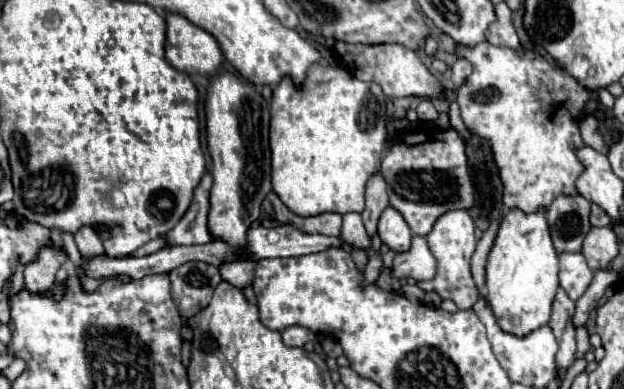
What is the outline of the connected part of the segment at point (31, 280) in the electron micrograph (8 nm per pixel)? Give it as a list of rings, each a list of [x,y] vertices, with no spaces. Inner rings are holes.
[[[42,250],[42,254],[38,254],[38,262],[34,262],[34,266],[26,266],[24,270],[24,288],[30,294],[46,292],[52,286],[58,268],[66,260],[68,256],[64,250]]]

